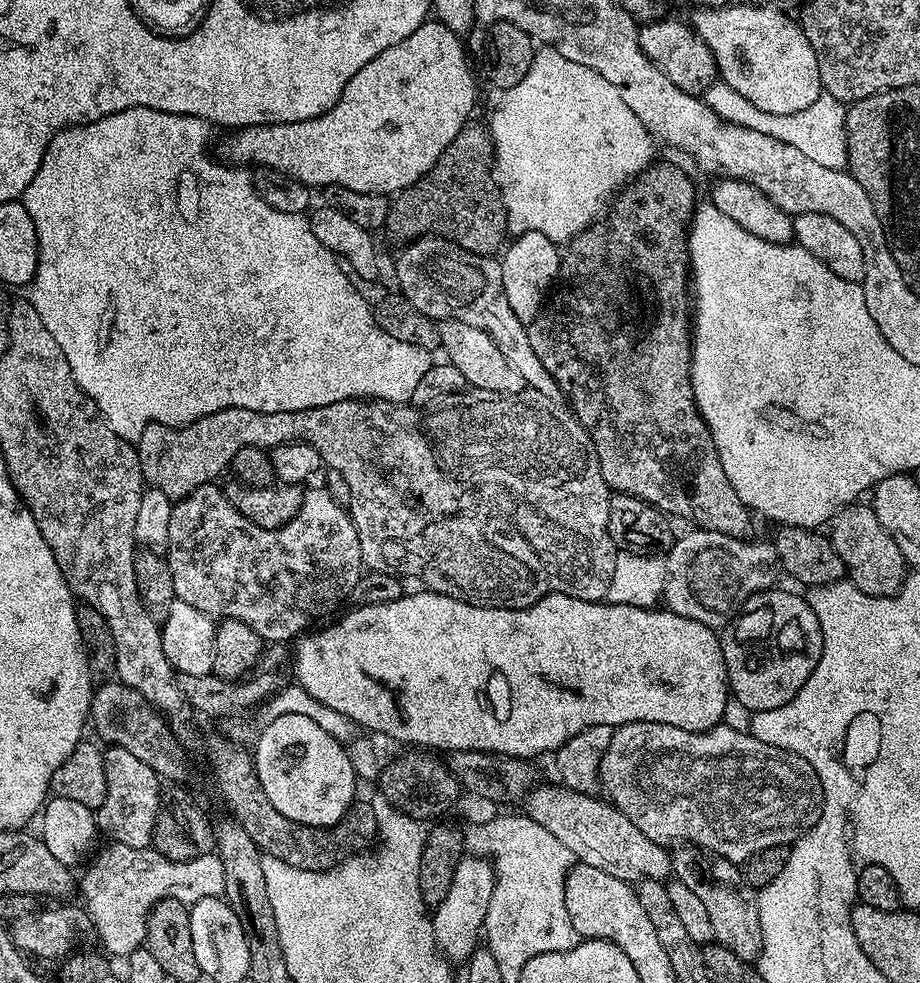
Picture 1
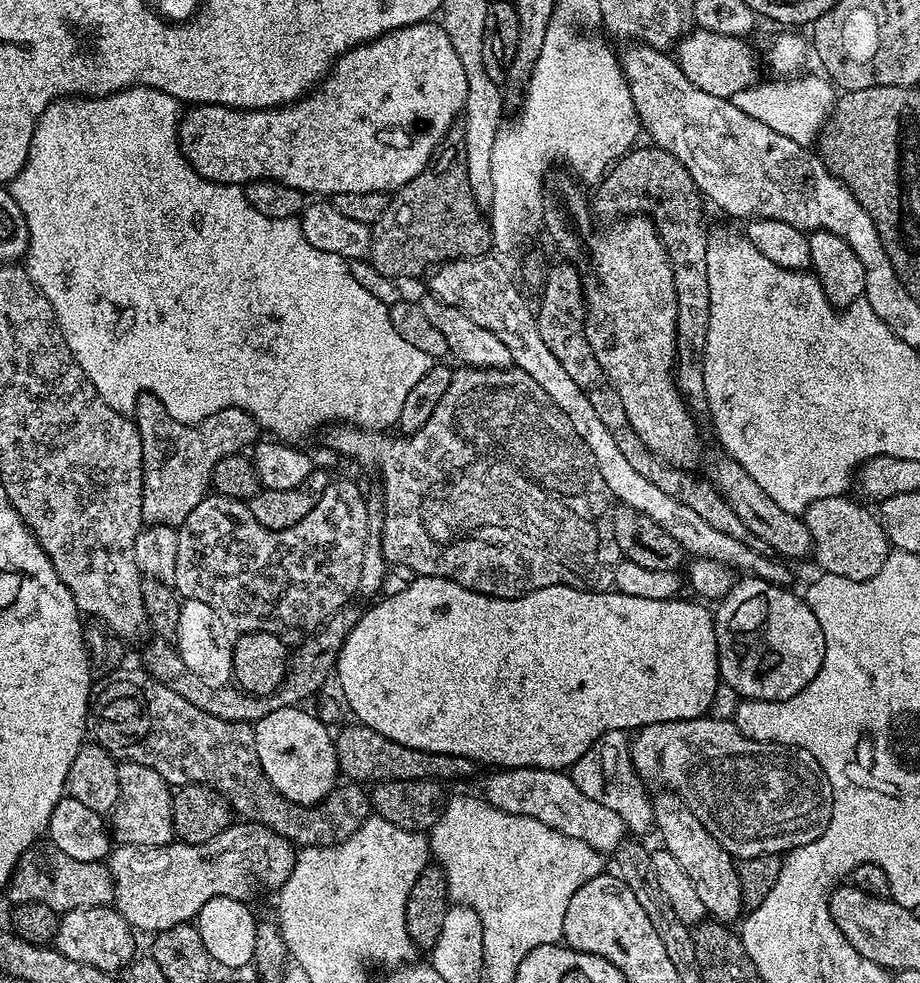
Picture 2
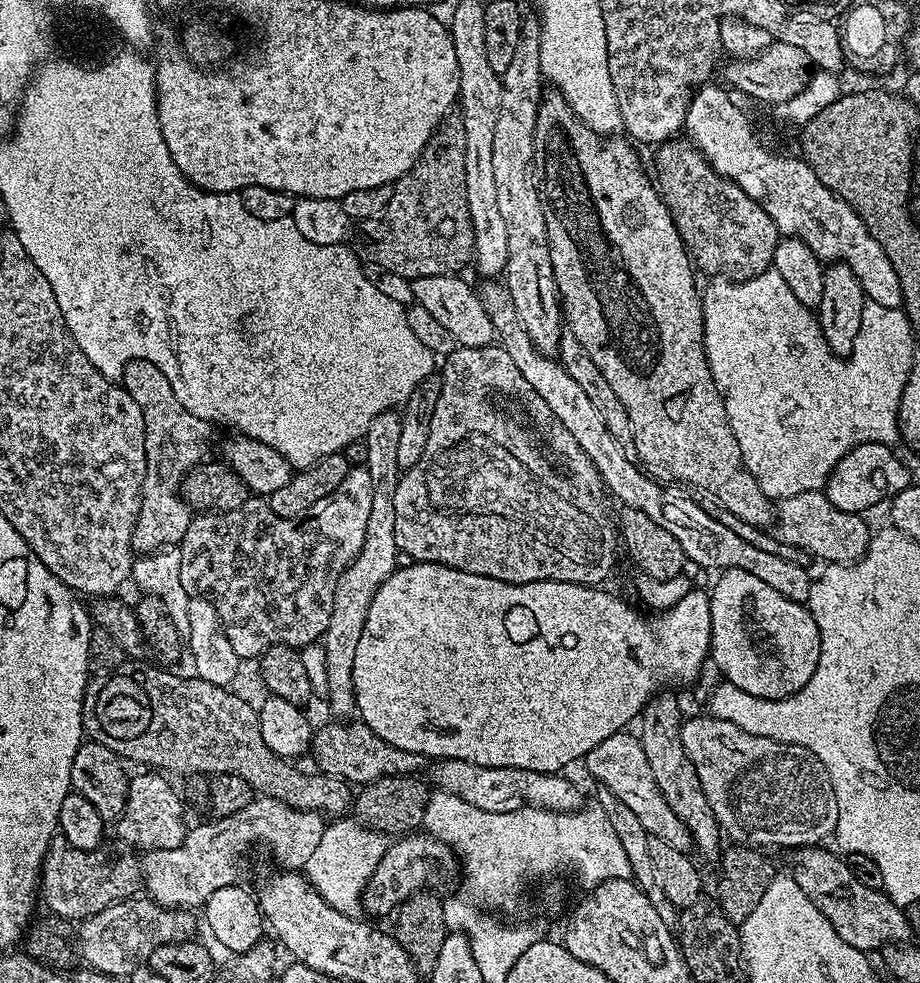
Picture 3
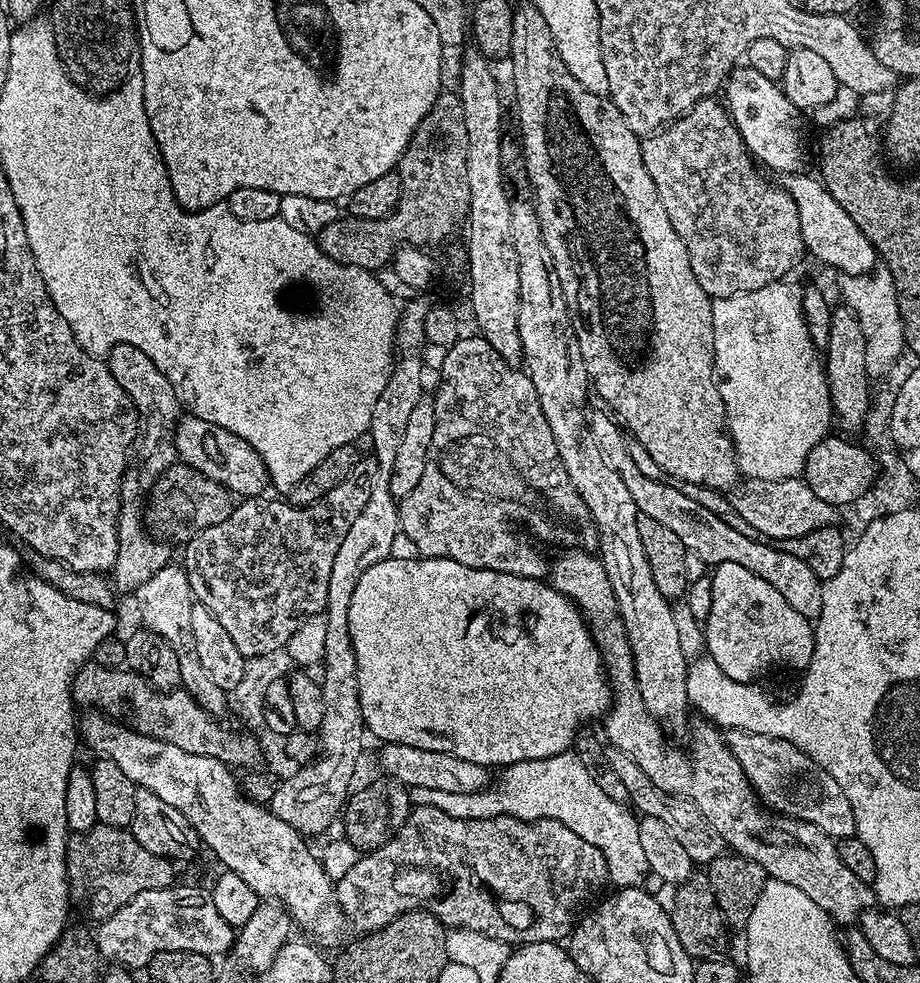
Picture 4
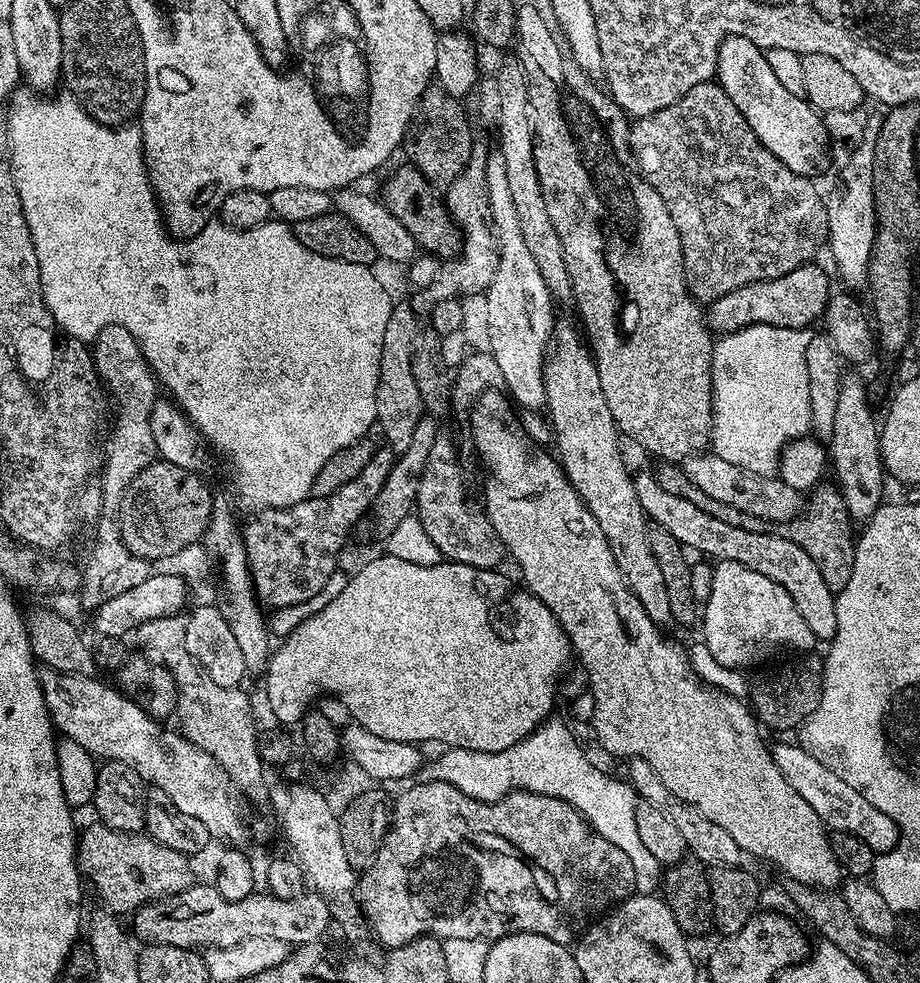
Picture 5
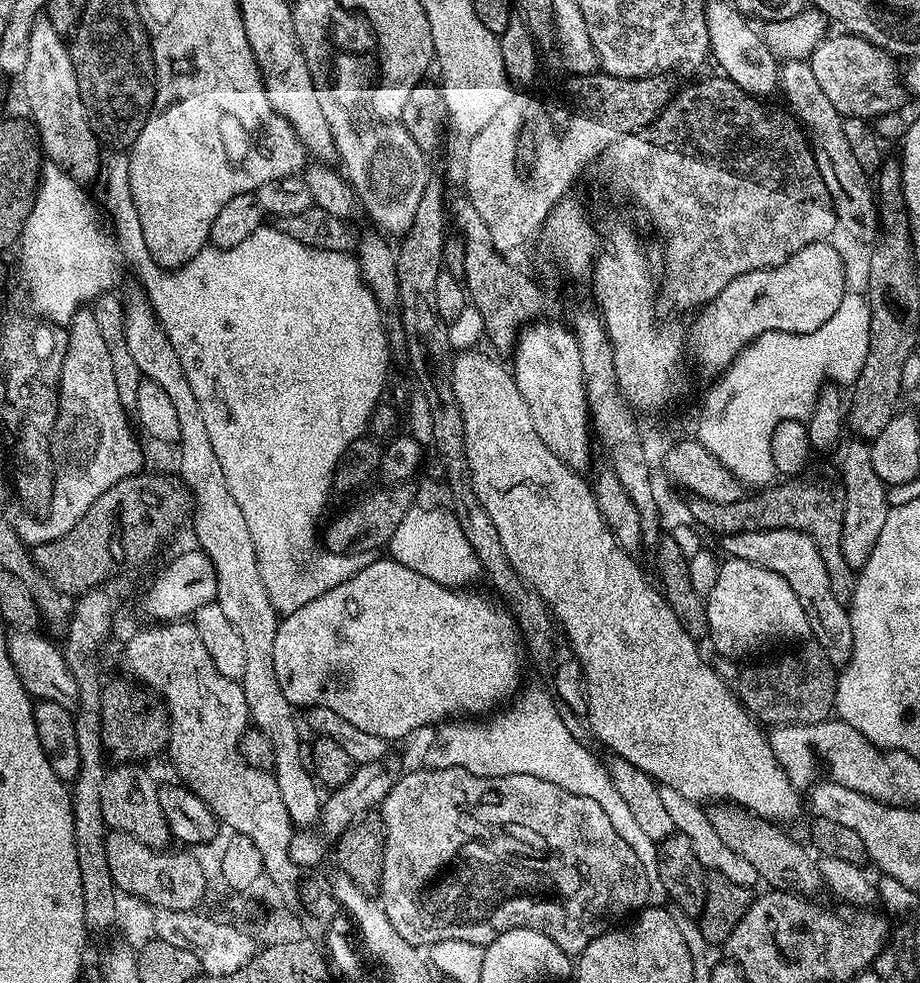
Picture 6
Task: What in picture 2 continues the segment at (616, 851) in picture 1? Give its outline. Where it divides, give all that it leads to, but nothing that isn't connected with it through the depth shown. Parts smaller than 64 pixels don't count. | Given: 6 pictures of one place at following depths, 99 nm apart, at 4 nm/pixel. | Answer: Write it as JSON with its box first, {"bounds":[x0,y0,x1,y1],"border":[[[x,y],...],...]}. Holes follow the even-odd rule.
{"bounds":[484,768,626,853],"border":[[[506,768],[496,770],[484,780],[484,796],[491,807],[511,816],[534,818],[569,838],[586,842],[595,852],[615,853],[620,843],[626,839],[626,829],[622,818],[614,810],[606,810],[602,802],[586,798],[578,786],[574,786],[567,771],[555,768]]]}

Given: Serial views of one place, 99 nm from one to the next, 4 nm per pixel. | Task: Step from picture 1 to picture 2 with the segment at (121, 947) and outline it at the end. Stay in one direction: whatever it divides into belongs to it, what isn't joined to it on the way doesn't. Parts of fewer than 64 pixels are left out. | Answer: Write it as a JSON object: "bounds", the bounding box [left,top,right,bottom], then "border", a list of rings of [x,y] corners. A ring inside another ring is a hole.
{"bounds":[106,822,297,934],"border":[[[234,822],[222,834],[206,842],[185,844],[173,842],[157,848],[143,848],[133,844],[121,844],[111,849],[106,861],[108,873],[112,876],[112,899],[116,911],[137,933],[155,934],[175,924],[187,924],[195,921],[196,916],[210,902],[210,898],[234,898],[247,901],[248,895],[255,890],[256,884],[264,888],[279,890],[290,878],[296,865],[297,849],[292,841],[279,836],[261,824]]]}

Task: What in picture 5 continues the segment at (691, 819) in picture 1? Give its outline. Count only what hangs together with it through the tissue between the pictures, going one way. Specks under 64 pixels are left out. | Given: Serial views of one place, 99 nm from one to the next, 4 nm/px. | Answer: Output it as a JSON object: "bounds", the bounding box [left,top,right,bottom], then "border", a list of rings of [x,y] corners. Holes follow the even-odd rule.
{"bounds":[770,743,900,854],"border":[[[773,743],[770,751],[786,782],[790,782],[790,786],[794,786],[794,790],[798,790],[798,794],[802,794],[806,802],[810,802],[814,814],[818,814],[820,821],[833,833],[854,834],[862,838],[862,842],[866,842],[866,846],[870,846],[877,854],[891,852],[900,843],[900,827],[889,816],[882,814],[882,810],[870,806],[870,802],[866,802],[866,798],[862,798],[862,794],[854,790],[854,786],[842,782],[842,778],[838,778],[835,770],[829,768],[827,764],[818,762],[818,758],[811,756],[805,748],[800,747],[799,743],[776,745]]]}

